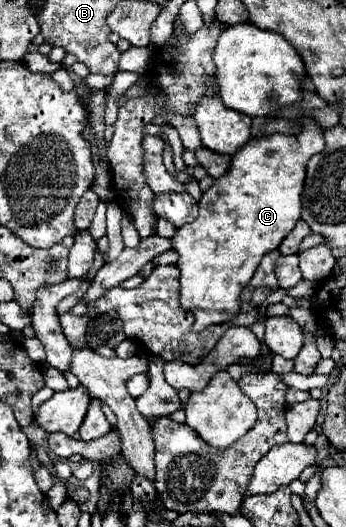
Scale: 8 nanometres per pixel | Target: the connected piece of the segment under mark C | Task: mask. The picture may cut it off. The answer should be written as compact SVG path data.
M311 119L305 121L299 135L273 133L251 139L233 155L229 171L203 193L199 217L193 223L179 227L171 239L173 251L179 253L179 303L195 317L191 331L229 323L239 315L239 295L251 281L263 255L275 251L301 219L305 167L307 161L323 149L323 133Z

